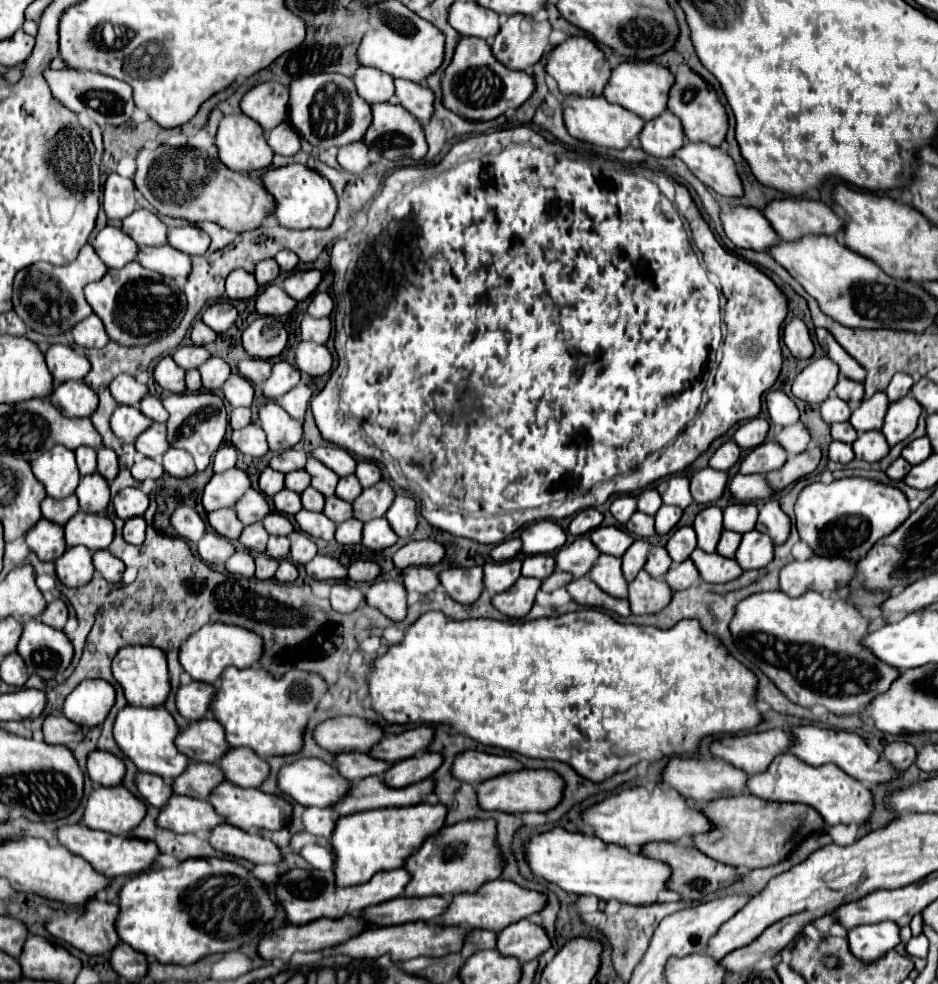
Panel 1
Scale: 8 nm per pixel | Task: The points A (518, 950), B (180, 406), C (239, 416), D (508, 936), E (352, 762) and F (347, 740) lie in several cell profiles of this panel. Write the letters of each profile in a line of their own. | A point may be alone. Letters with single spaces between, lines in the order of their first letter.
A D
B
C
E
F

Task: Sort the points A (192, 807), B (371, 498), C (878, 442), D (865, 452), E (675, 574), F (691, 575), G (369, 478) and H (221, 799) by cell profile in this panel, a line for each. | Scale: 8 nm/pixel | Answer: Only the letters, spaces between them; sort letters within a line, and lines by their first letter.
A
B
C D
E F
G
H

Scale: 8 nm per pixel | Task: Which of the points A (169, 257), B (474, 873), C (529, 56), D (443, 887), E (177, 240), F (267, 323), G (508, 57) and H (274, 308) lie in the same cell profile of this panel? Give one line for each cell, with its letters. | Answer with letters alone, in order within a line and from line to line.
A
B D
C G
E
F
H

